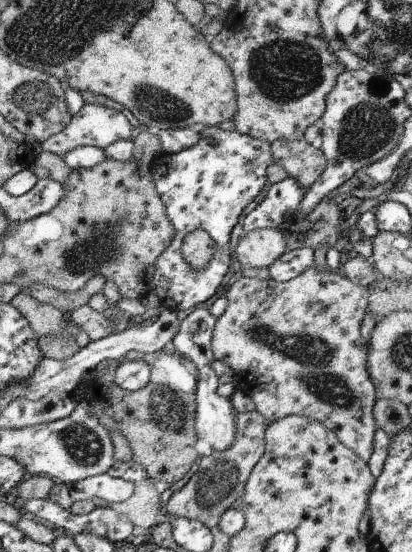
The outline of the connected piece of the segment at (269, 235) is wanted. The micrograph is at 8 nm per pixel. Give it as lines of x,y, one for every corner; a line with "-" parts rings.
254,228
238,239
237,260
242,267
270,268
286,250
286,240
278,229

